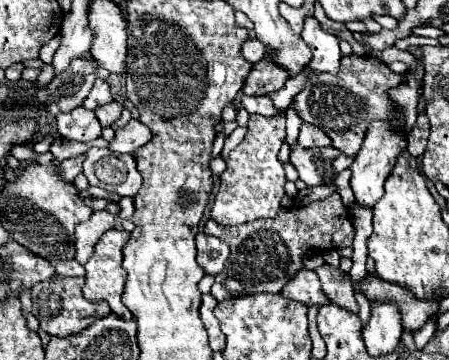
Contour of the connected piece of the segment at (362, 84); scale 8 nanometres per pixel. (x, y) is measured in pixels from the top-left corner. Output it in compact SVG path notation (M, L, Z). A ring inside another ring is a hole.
M349 55L341 59L341 69L335 75L307 73L307 83L293 97L291 107L305 123L323 129L341 153L357 155L369 123L373 119L387 119L391 115L385 91L399 81L403 81L403 75L393 73L375 55Z

